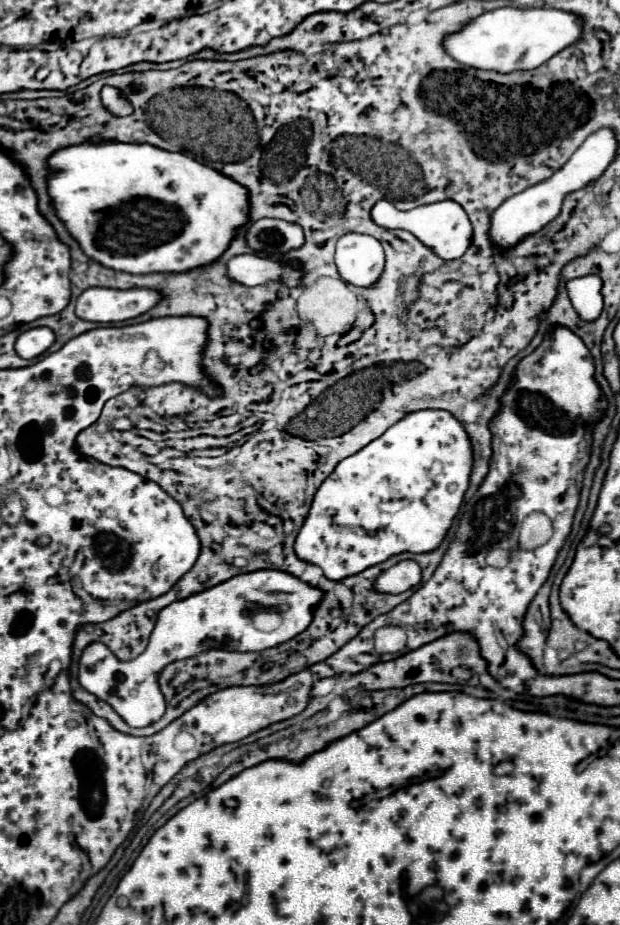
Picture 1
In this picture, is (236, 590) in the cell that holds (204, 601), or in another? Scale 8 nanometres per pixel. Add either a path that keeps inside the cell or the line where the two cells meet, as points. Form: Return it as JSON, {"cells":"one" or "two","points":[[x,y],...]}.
{"cells":"one","points":[[219,596]]}

